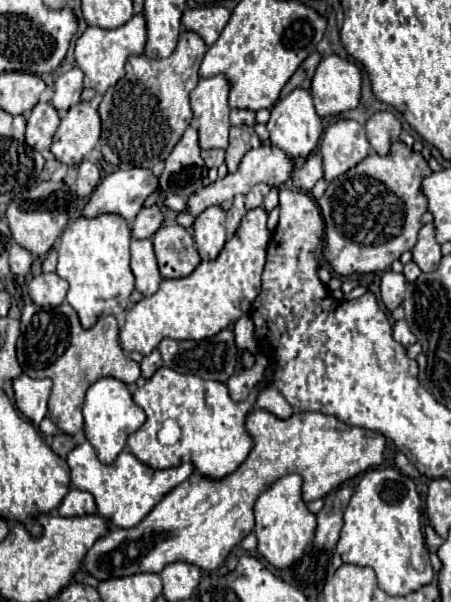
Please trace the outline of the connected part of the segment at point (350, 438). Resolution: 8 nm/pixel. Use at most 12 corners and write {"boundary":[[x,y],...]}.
{"boundary":[[252,410],[246,462],[194,472],[84,576],[218,570],[278,478],[324,498],[382,464],[386,438],[322,412]]}

